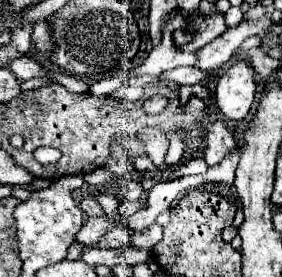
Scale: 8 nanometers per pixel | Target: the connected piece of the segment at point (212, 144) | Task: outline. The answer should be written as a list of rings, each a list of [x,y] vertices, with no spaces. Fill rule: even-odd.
[[[217,118],[209,128],[205,130],[205,148],[203,148],[203,158],[209,166],[221,162],[233,148],[235,148],[235,138],[223,118]]]

